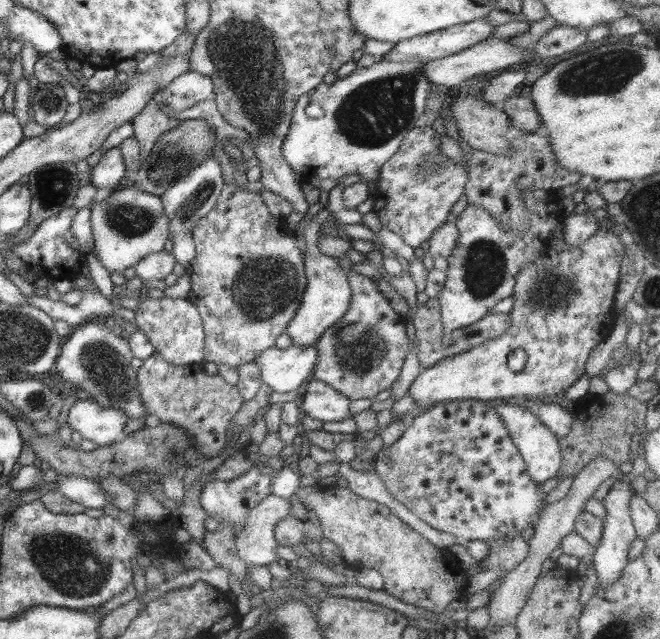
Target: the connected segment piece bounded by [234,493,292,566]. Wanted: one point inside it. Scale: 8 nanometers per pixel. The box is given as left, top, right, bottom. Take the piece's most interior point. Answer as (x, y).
(254, 543)

